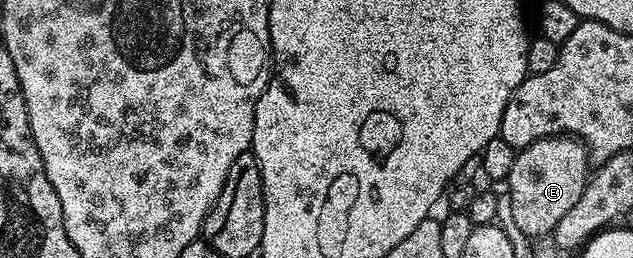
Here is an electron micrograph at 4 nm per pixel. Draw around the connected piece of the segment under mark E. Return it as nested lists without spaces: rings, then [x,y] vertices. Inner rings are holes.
[[[573,136],[541,138],[517,151],[512,172],[505,180],[517,227],[531,240],[553,235],[556,224],[580,200],[591,174],[590,152]]]

